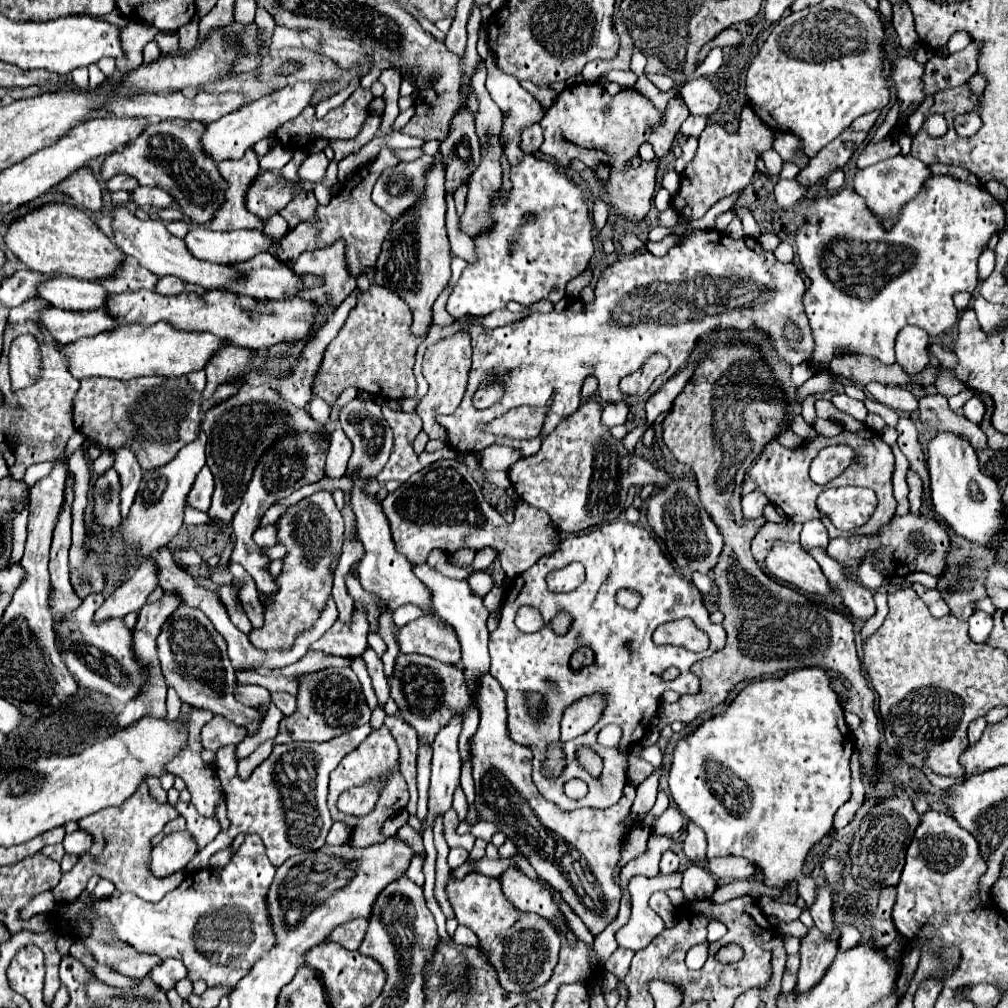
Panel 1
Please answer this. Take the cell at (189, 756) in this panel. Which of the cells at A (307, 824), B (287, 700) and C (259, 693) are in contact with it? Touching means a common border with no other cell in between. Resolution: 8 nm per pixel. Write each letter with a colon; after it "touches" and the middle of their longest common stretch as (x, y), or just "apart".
A: touches (220, 783)
B: apart
C: apart

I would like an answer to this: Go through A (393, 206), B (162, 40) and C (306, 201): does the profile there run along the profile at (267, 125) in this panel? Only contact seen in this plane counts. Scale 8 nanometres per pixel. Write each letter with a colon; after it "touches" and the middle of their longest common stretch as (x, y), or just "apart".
A: apart
B: apart
C: apart

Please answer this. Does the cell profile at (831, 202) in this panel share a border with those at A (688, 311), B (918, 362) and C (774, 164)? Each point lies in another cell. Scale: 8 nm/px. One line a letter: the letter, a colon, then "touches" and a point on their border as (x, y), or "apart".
A: touches (809, 326)
B: touches (900, 331)
C: apart

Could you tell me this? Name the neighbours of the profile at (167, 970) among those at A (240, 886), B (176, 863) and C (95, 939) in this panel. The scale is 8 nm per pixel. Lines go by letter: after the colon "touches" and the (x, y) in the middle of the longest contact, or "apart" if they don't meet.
A: touches (182, 963)
B: apart
C: touches (155, 965)

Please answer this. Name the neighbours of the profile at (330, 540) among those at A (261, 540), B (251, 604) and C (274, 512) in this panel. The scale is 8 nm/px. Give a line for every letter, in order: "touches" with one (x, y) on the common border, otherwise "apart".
A: touches (276, 533)
B: touches (263, 618)
C: touches (281, 516)

